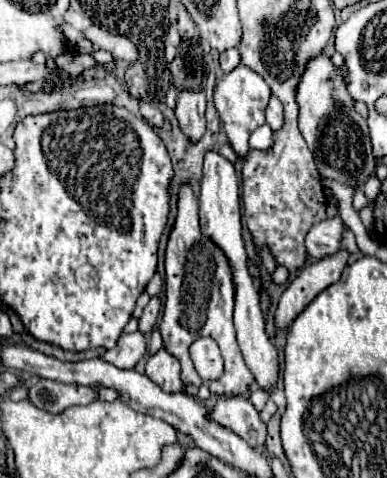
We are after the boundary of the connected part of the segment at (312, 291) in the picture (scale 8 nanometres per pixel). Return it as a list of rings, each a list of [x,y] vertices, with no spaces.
[[[340,249],[334,255],[328,255],[320,259],[318,263],[306,265],[300,269],[298,277],[286,287],[286,291],[280,297],[278,309],[276,309],[276,327],[284,329],[288,327],[294,317],[328,285],[336,283],[342,275],[342,269],[348,263],[350,253],[346,249]]]

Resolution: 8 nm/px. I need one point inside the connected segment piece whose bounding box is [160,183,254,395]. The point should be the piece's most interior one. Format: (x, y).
(200, 289)

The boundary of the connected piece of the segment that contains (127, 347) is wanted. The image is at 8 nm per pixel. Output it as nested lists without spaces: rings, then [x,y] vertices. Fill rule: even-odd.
[[[136,331],[130,335],[122,335],[118,339],[118,345],[104,353],[104,361],[116,365],[118,369],[134,369],[134,365],[140,361],[140,357],[146,353],[146,337]]]

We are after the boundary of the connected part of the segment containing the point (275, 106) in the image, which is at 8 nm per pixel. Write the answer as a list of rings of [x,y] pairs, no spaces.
[[[274,95],[266,107],[266,123],[270,125],[272,131],[278,131],[284,125],[284,111],[282,111],[280,101]]]

